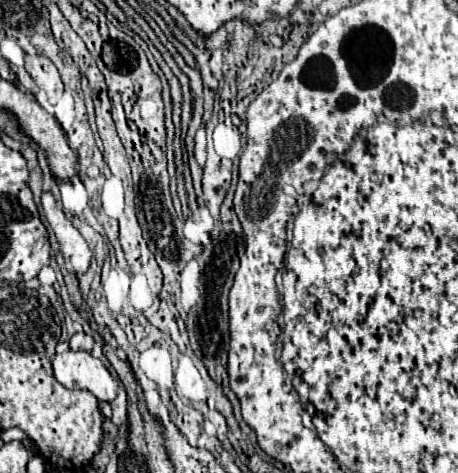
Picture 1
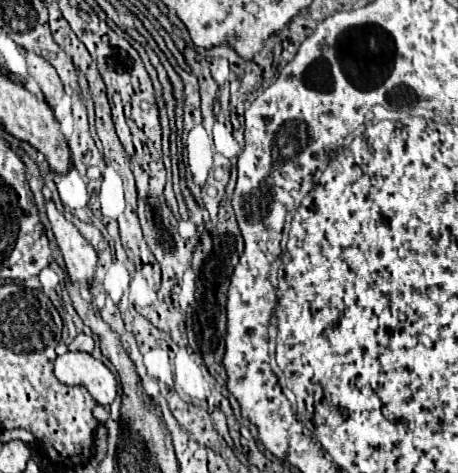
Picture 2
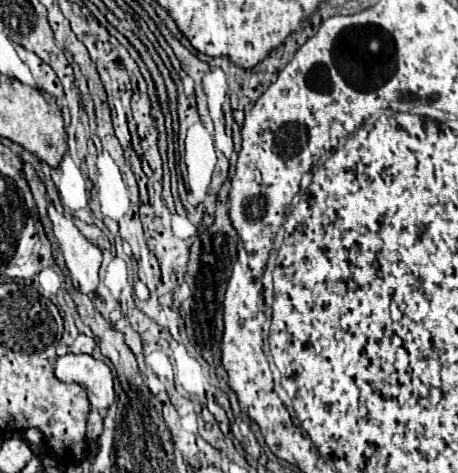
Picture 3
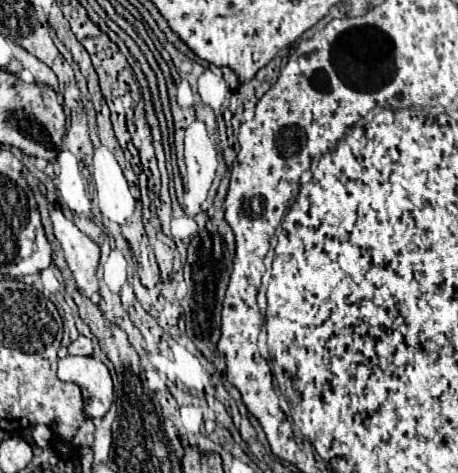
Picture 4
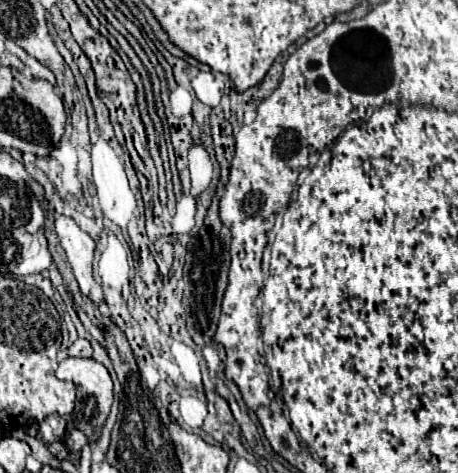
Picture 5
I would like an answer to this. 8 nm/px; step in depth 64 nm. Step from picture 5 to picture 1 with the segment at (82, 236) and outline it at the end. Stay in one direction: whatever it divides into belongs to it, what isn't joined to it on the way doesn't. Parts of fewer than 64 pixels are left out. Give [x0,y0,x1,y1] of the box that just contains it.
[42,192,92,274]

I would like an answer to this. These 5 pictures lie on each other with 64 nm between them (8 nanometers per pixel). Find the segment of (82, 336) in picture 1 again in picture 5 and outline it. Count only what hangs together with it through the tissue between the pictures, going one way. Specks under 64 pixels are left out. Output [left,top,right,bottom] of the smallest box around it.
[68,338,92,358]

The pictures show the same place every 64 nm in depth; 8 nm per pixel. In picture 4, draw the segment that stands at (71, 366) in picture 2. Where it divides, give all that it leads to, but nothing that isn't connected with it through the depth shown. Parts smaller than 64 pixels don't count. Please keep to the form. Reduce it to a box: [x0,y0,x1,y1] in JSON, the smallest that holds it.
[58,356,114,422]

